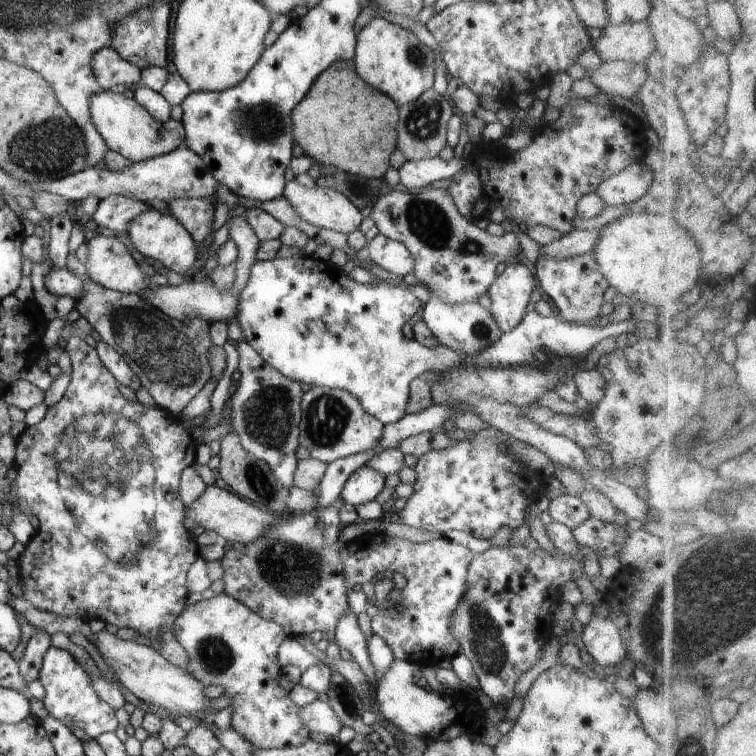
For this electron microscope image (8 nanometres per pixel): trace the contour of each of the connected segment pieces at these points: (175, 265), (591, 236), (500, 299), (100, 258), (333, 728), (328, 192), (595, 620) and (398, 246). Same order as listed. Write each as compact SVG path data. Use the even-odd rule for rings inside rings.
M155 209L136 216L128 224L127 233L132 245L142 256L158 261L170 271L182 276L186 276L187 272L193 268L194 263L200 257L200 254L197 253L198 244L184 229L184 226L174 216L162 214L162 212L158 212Z
M577 230L564 234L559 240L540 246L540 257L550 256L554 260L564 260L572 256L593 253L596 240L600 240L602 230Z
M525 261L507 263L506 270L494 280L494 283L488 288L488 295L491 302L490 314L496 320L496 326L503 333L510 332L516 328L522 321L522 318L528 313L527 306L530 302L530 296L534 289L538 288L536 278L533 274L533 268Z
M92 234L86 238L85 243L88 247L85 276L88 279L94 280L103 288L122 294L141 294L151 287L150 274L147 274L142 265L134 260L130 248L117 237Z
M316 700L310 704L300 706L298 716L304 722L304 726L312 733L336 736L343 727L338 720L338 716L336 716L336 712L324 700Z
M295 179L285 183L283 196L307 223L345 235L350 235L352 232L359 230L360 224L362 224L362 220L366 215L366 211L358 209L340 192L330 188L321 188L317 185L314 188L308 188L299 184Z
M593 614L592 620L584 626L581 643L600 667L608 668L627 661L620 630L608 617L600 618Z
M378 234L374 239L369 240L367 245L371 262L380 268L395 274L400 279L414 272L416 260L412 258L412 254L404 244Z

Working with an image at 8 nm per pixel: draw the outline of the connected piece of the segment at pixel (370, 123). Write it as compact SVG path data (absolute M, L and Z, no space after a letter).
M340 60L340 62L334 62L334 64L329 68L326 68L324 72L314 80L312 88L308 90L308 94L304 96L304 100L302 100L300 104L296 104L296 107L292 110L291 120L294 142L296 145L300 144L300 146L306 150L305 155L308 154L310 158L314 158L314 160L320 162L320 164L330 164L330 166L340 168L343 172L350 172L350 174L354 176L366 179L383 179L387 170L391 166L388 160L391 160L392 153L396 150L397 125L399 118L398 108L399 106L396 105L386 94L378 92L378 90L375 90L372 86L368 86L361 77L358 77L353 60Z

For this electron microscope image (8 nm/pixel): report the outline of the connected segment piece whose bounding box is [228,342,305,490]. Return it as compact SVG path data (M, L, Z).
M248 342L233 343L240 355L238 370L242 375L239 379L240 386L228 399L233 432L240 436L242 447L256 459L268 464L278 482L286 490L290 490L294 484L293 477L298 463L296 450L300 446L300 400L305 387L282 376L276 368L267 364Z

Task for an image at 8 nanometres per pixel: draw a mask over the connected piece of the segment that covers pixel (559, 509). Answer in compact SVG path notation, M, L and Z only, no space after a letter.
M562 495L550 500L548 511L554 523L564 524L570 529L590 518L586 504L577 496Z

